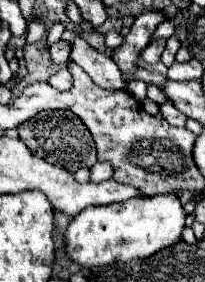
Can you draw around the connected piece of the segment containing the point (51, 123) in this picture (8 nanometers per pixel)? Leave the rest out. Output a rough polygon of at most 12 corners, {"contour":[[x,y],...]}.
{"contour":[[39,113],[17,127],[27,149],[69,171],[97,163],[83,121]]}

